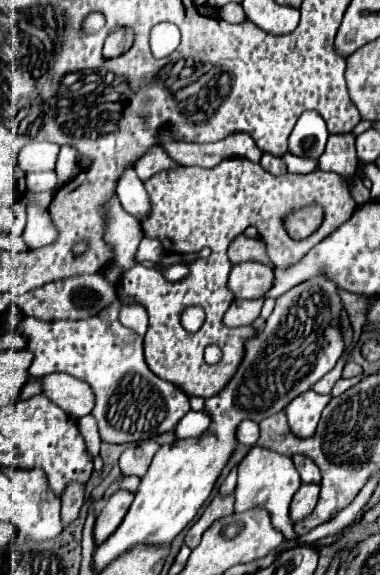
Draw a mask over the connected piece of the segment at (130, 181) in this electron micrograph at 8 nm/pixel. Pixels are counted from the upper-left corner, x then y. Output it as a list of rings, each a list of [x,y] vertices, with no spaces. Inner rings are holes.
[[[126,166],[120,180],[118,180],[118,186],[116,186],[116,192],[120,196],[120,202],[122,206],[132,214],[136,216],[138,220],[142,220],[148,212],[150,212],[150,200],[148,200],[148,194],[144,190],[144,184],[142,180],[138,180],[136,172],[132,170],[132,166]]]

